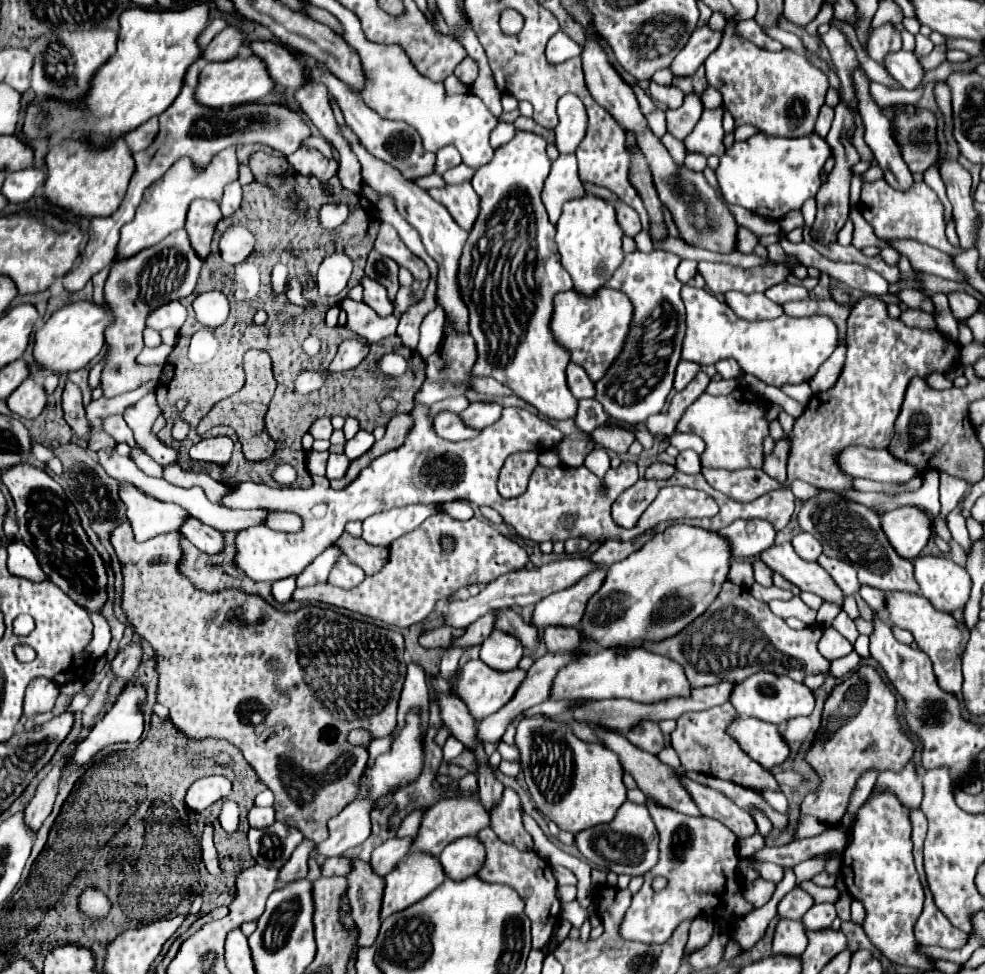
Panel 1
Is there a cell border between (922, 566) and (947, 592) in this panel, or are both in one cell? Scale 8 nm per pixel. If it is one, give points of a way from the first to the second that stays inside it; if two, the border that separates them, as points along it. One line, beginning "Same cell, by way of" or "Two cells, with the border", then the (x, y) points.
Same cell, by way of (950, 589)

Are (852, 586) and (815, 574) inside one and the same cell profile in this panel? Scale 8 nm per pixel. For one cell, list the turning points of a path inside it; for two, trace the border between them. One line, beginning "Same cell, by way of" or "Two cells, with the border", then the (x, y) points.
Two cells, with the border (817, 561), (824, 570), (828, 571), (831, 579), (834, 580), (838, 588), (845, 595)

